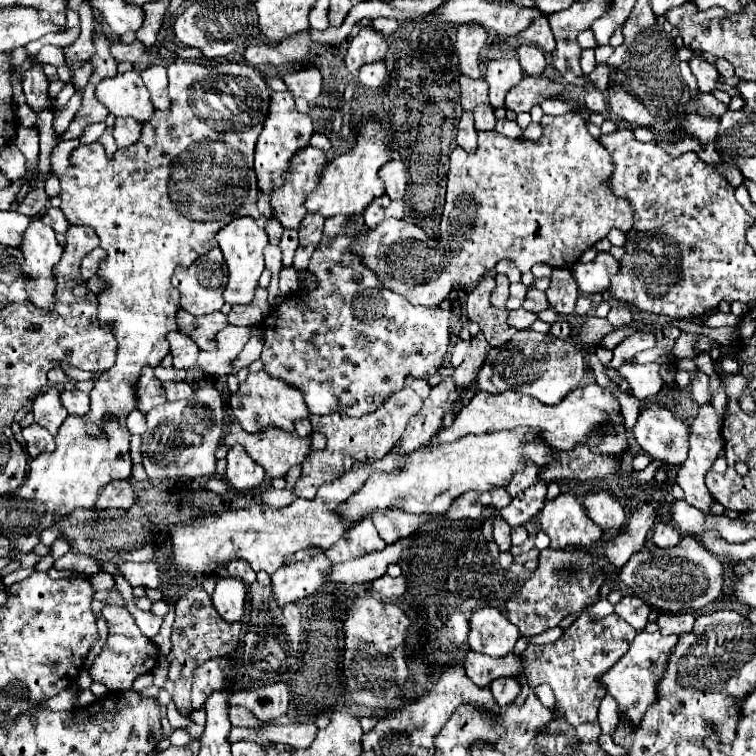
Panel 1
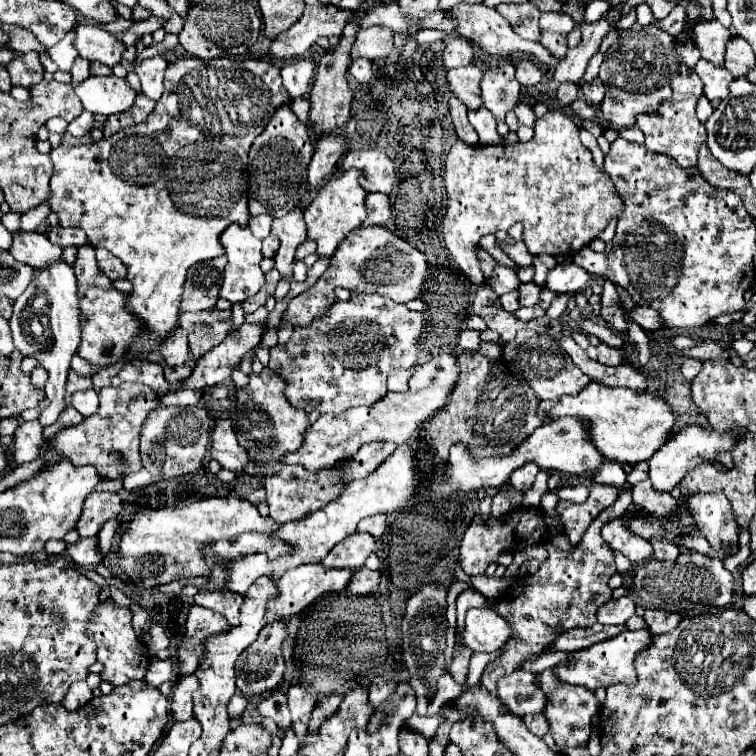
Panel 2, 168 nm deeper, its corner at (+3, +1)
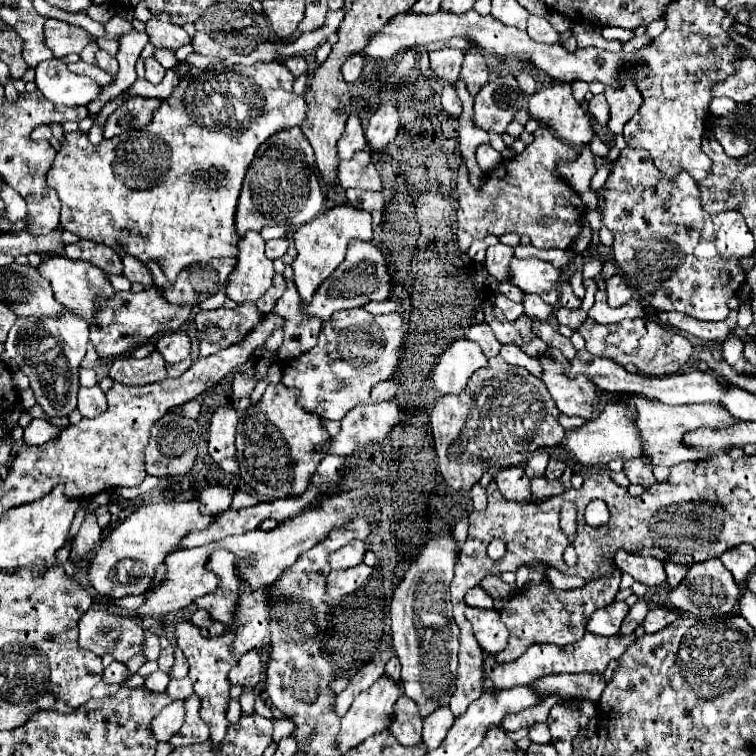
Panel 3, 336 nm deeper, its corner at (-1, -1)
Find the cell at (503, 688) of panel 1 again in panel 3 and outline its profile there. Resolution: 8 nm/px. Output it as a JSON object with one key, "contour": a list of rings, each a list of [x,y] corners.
{"contour":[[[580,672],[580,674],[558,674],[558,676],[546,676],[530,684],[538,692],[556,692],[560,696],[582,696],[592,702],[598,702],[604,688],[606,678],[598,676],[596,672]]]}

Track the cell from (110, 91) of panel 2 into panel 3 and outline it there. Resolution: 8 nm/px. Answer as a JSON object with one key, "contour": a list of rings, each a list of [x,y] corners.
{"contour":[[[60,58],[44,60],[36,66],[36,86],[46,100],[62,106],[86,106],[94,100],[102,86],[86,76],[78,76],[68,70],[68,64]]]}

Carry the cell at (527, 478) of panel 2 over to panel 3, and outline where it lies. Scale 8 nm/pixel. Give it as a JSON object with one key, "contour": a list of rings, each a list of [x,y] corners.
{"contour":[[[544,450],[534,452],[534,456],[530,456],[530,460],[528,460],[528,462],[526,462],[526,466],[524,466],[524,470],[526,470],[528,478],[534,478],[534,476],[544,476],[548,460],[550,460],[550,456],[548,456]]]}

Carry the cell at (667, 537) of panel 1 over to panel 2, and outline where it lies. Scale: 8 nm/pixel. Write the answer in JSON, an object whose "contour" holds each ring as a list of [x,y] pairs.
{"contour":[[[652,538],[650,542],[654,546],[654,558],[658,560],[676,560],[680,554],[680,546],[674,542],[666,542],[662,538]]]}

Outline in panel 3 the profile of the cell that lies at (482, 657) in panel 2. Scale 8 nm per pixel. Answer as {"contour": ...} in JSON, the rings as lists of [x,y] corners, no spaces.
{"contour":[[[438,708],[434,714],[424,718],[424,736],[422,736],[422,740],[428,746],[428,750],[434,750],[434,748],[440,746],[442,738],[452,728],[454,720],[456,718],[448,708]]]}

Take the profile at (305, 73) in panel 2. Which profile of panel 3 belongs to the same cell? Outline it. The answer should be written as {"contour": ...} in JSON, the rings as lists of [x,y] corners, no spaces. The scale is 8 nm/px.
{"contour":[[[300,56],[286,58],[286,62],[284,62],[284,64],[286,64],[286,68],[288,68],[296,78],[308,72],[308,64],[306,64],[306,60],[304,60],[304,58],[300,58]]]}

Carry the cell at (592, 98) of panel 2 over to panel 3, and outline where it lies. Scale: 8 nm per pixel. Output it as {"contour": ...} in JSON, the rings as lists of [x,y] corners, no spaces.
{"contour":[[[598,94],[588,102],[588,112],[600,128],[606,128],[606,124],[608,124],[608,102],[606,102],[604,94]]]}

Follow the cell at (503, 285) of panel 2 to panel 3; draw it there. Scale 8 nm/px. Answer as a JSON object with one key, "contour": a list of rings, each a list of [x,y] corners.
{"contour":[[[506,244],[488,246],[488,250],[486,250],[486,268],[488,268],[488,272],[500,282],[508,280],[508,264],[510,264],[512,256],[514,256],[512,246],[506,246]]]}

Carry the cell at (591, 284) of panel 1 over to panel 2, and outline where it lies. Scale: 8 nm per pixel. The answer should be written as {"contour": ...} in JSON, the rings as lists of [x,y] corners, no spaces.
{"contour":[[[560,262],[546,278],[544,286],[556,294],[578,294],[586,288],[590,274],[574,262]]]}

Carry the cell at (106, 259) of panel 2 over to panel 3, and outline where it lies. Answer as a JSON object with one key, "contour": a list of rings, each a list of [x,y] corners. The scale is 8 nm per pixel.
{"contour":[[[124,254],[122,256],[122,262],[124,262],[124,276],[130,278],[130,282],[140,282],[144,288],[150,288],[152,286],[152,276],[148,272],[148,268],[138,262],[138,258],[130,256],[130,254]]]}

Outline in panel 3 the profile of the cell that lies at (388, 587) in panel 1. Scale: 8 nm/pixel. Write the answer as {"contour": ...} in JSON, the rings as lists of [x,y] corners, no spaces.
{"contour":[[[358,564],[348,570],[332,570],[328,574],[328,590],[326,590],[326,604],[333,607],[348,594],[356,592],[372,574],[372,568],[366,564]]]}

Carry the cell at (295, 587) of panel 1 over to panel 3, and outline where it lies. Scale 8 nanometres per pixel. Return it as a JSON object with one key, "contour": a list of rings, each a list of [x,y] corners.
{"contour":[[[184,620],[184,622],[180,622],[176,626],[174,636],[176,636],[176,644],[182,648],[186,660],[188,660],[188,666],[190,666],[192,686],[194,686],[194,692],[198,694],[198,698],[202,702],[202,708],[200,708],[202,720],[208,724],[210,738],[212,738],[214,746],[218,748],[220,740],[226,736],[226,730],[230,726],[230,722],[226,720],[226,710],[228,710],[228,702],[230,702],[230,696],[228,696],[228,690],[230,690],[228,672],[238,662],[230,654],[230,644],[232,644],[234,636],[232,636],[232,632],[228,632],[228,634],[218,636],[218,638],[204,638],[198,632],[198,628],[194,628],[188,620]]]}

